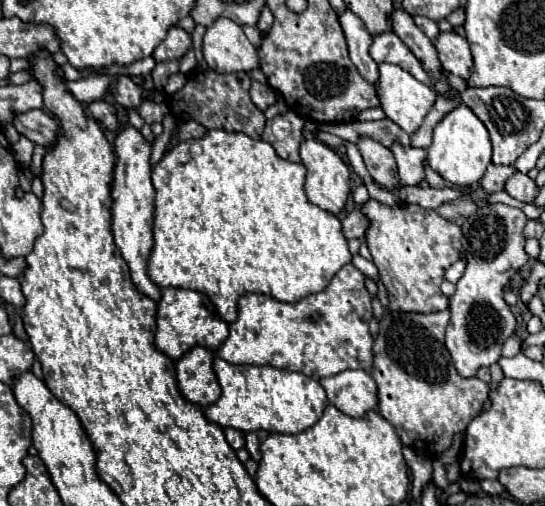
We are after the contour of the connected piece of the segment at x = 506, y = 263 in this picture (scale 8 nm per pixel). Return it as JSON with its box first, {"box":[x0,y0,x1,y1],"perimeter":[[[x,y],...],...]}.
{"box":[445,203,529,377],"perimeter":[[[503,203],[479,205],[479,209],[461,225],[467,269],[457,281],[457,291],[449,303],[451,321],[447,325],[445,339],[453,365],[461,377],[473,377],[479,367],[493,365],[501,357],[501,345],[517,327],[509,305],[503,301],[503,289],[519,267],[529,261],[529,255],[525,253],[525,225],[525,213]]]}

